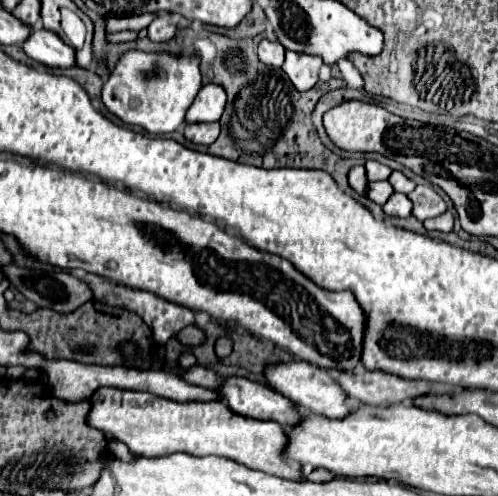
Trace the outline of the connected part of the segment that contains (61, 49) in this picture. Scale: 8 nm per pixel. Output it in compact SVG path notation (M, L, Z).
M34 29L28 37L28 43L22 45L24 53L48 67L72 67L74 65L74 51L66 45L60 35L48 29Z

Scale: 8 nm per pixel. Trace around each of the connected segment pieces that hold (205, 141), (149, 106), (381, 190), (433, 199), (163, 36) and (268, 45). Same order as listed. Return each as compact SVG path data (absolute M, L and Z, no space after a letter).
M194 123L186 125L184 135L188 141L196 145L210 145L220 135L220 123Z
M128 51L102 87L102 103L122 123L140 125L152 135L172 133L184 123L184 115L202 87L198 57L172 57L168 53Z
M376 181L376 183L370 183L368 185L368 191L366 191L366 197L378 205L382 205L390 195L394 193L392 185L388 181Z
M418 185L412 193L408 193L410 201L412 201L412 215L420 221L430 219L430 217L438 217L440 213L446 211L446 203L442 201L442 197L426 185Z
M162 13L154 19L154 23L150 23L148 27L148 39L156 41L156 43L166 43L174 37L176 27L170 25L170 13Z
M264 39L258 45L258 57L262 63L268 63L270 67L282 67L284 63L284 47L280 43L272 43Z

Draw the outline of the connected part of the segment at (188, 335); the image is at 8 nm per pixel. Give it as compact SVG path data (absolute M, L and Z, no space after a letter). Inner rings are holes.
M188 325L184 327L178 335L178 341L184 345L184 347L196 347L196 345L202 345L206 341L206 335L202 329L198 329L196 325Z

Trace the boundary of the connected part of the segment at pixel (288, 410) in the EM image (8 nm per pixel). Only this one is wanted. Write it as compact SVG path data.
M228 377L220 389L220 395L228 407L240 415L248 415L260 421L276 421L282 427L294 427L302 421L296 405L288 401L288 397L250 379Z

